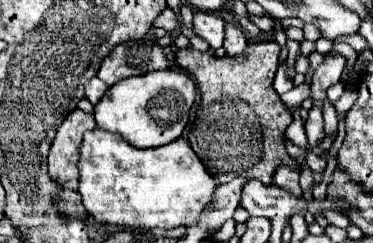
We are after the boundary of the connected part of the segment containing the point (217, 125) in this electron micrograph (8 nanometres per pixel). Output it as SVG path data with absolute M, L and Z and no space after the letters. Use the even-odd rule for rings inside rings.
M277 42L249 44L241 56L233 58L217 58L213 52L197 52L193 48L177 52L177 64L191 72L201 88L197 128L193 128L195 138L189 138L189 144L217 184L233 178L271 184L277 166L297 166L287 154L283 138L293 116L273 88L279 52L281 46Z

